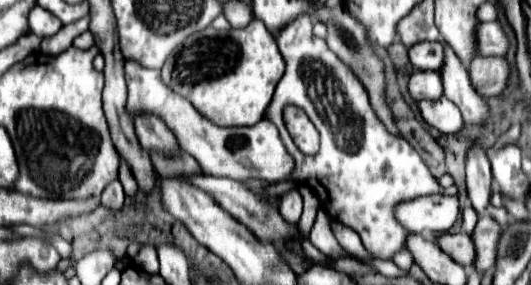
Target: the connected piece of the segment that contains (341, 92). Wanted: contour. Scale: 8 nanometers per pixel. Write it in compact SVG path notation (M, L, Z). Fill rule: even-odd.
M298 17L284 27L276 43L286 61L286 73L276 85L266 117L280 129L286 149L296 159L294 181L308 183L322 209L332 219L354 229L370 255L392 259L394 253L402 249L408 235L394 219L394 203L432 193L456 196L458 187L442 189L410 143L384 127L378 115L374 115L366 89L354 71L330 51L324 39L312 33L310 17ZM286 105L304 109L318 129L320 149L316 155L305 155L295 146L282 119Z

